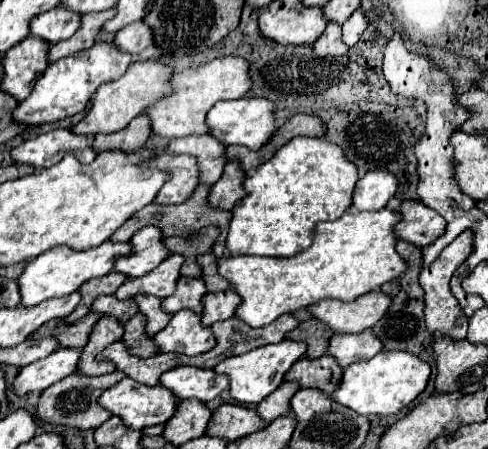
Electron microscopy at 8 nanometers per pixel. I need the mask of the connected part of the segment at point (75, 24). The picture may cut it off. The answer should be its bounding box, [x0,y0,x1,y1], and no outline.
[32,5,80,43]

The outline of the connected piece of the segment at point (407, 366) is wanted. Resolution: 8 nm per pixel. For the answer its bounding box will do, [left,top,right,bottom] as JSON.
[332,351,430,415]

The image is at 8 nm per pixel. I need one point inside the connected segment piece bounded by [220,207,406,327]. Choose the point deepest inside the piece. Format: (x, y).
(351, 256)

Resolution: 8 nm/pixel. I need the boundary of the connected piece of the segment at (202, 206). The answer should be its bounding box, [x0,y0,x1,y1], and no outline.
[112,185,232,241]

